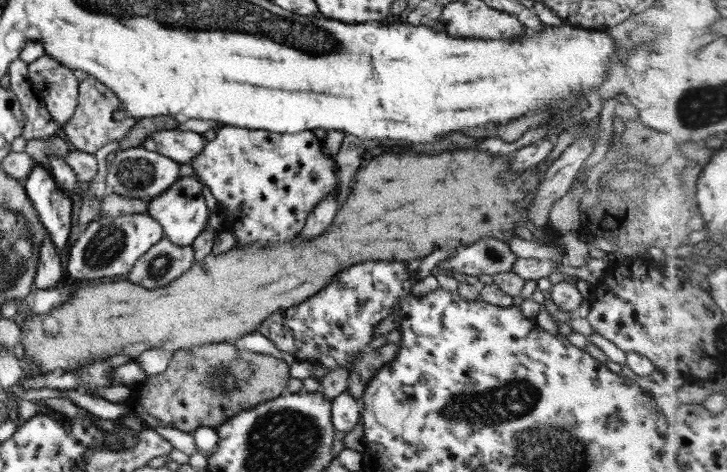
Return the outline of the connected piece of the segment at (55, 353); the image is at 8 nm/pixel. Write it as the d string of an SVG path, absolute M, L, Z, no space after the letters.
M456 149L436 156L408 156L389 152L376 160L369 158L356 172L355 181L351 183L353 189L346 203L335 214L330 226L323 234L318 234L317 238L303 238L299 233L292 240L265 244L264 247L253 243L242 248L236 244L229 252L217 256L214 253L208 254L206 259L196 261L192 268L171 284L158 289L146 289L129 281L73 284L68 288L72 298L70 301L52 308L48 314L26 316L20 324L25 357L46 372L58 369L70 372L117 355L125 360L135 360L151 348L174 352L180 348L190 349L208 343L228 342L257 331L268 316L300 304L328 285L336 274L356 264L365 261L408 262L424 259L435 250L453 253L456 249L468 247L488 236L507 243L507 240L517 235L516 229L519 226L531 227L529 206L535 199L548 166L534 165L518 174L510 170L510 157L486 156L484 152L476 150L462 154L464 156L460 158L460 149Z

